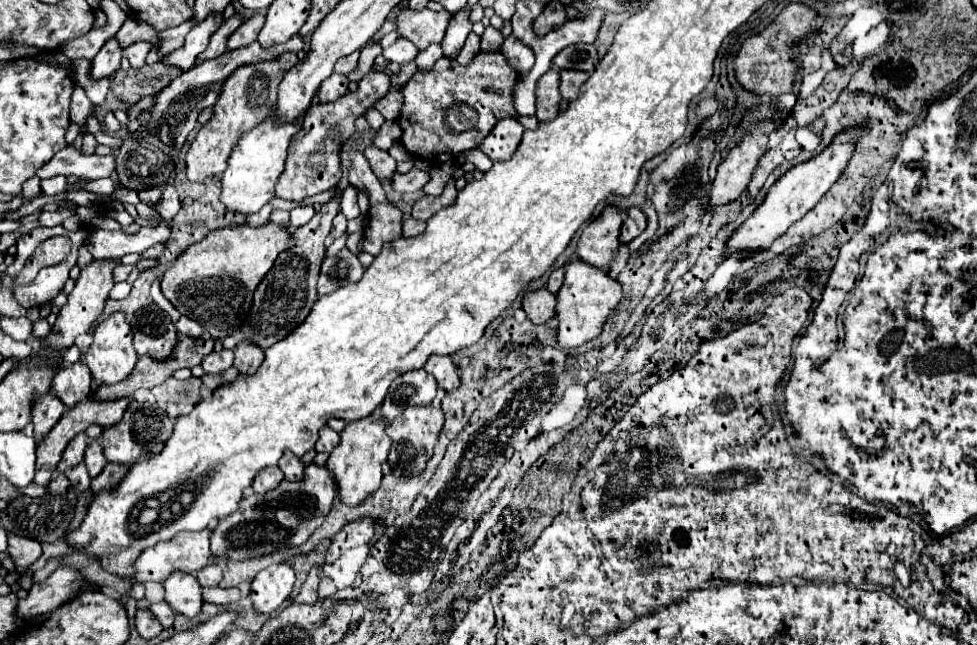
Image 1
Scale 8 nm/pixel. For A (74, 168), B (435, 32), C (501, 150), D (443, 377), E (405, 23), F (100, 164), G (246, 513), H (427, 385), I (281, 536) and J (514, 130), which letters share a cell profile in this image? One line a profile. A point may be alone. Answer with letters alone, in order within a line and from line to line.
A F
B E
C J
D
G I
H

